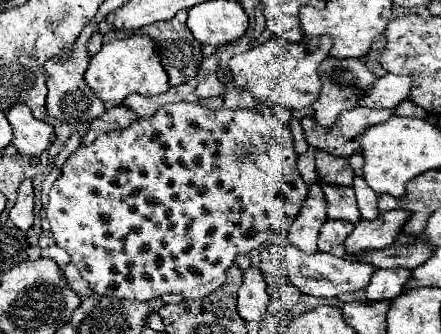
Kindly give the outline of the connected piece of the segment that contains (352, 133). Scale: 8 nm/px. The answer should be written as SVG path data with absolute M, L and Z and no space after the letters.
M357 106L341 112L339 120L331 128L317 124L311 116L305 116L301 120L301 126L309 146L331 152L333 156L339 156L339 158L349 158L353 152L361 150L357 140L359 132L373 124L389 120L391 114L393 110L371 110L371 108Z

